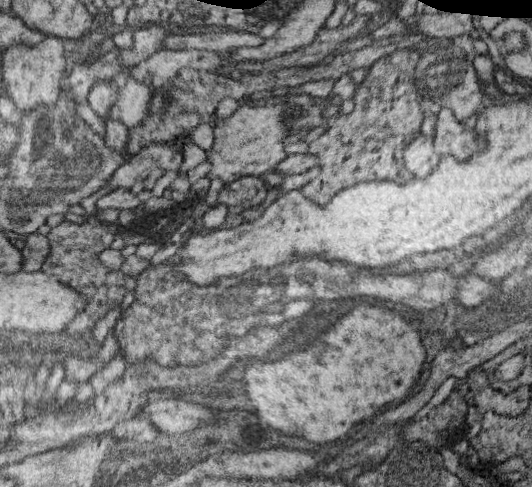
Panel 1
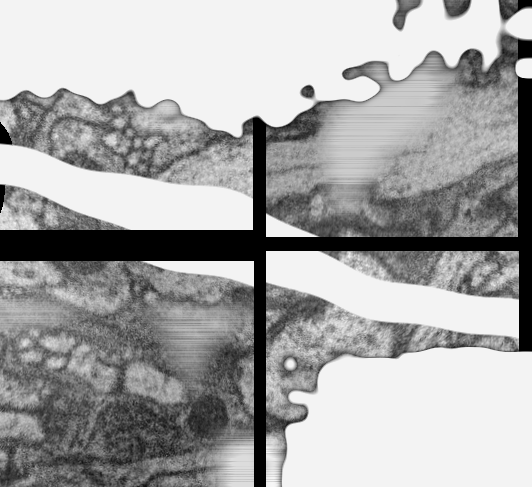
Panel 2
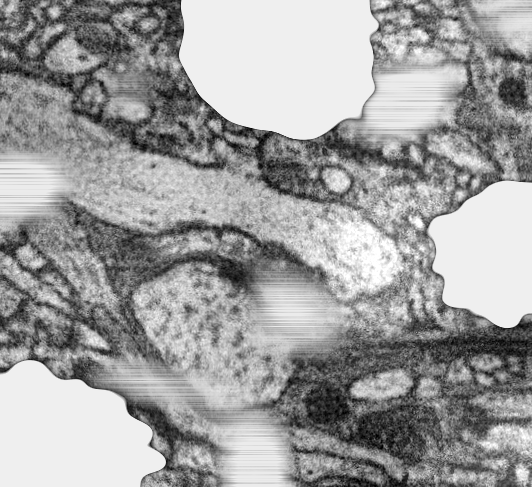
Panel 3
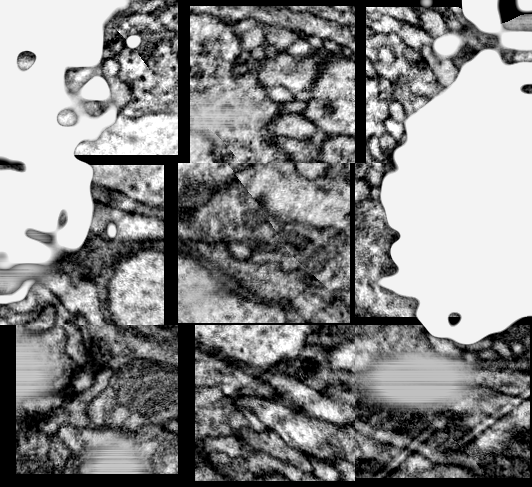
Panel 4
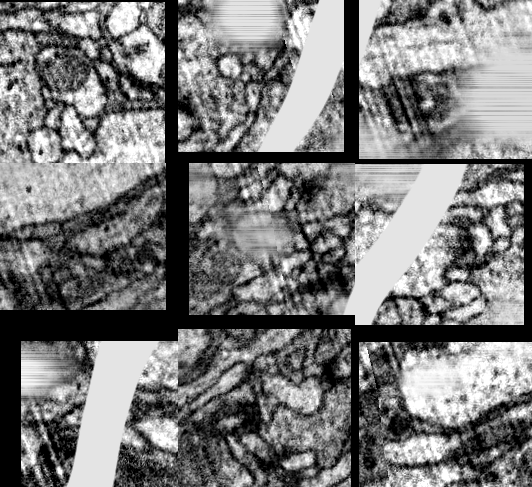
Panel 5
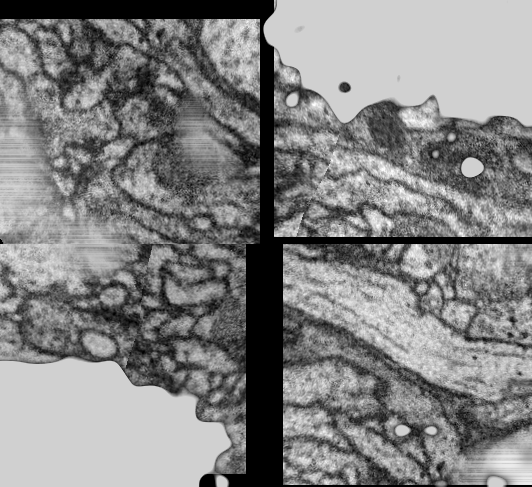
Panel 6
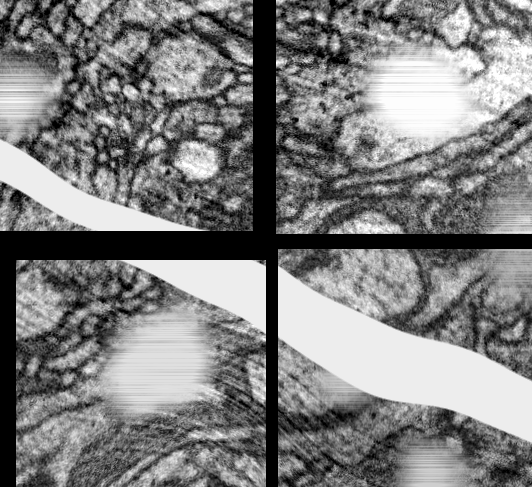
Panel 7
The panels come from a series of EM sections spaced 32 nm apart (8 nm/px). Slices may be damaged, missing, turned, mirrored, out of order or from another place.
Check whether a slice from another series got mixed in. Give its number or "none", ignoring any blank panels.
none

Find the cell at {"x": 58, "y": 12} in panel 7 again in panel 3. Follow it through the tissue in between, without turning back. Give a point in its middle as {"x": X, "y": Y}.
{"x": 423, "y": 55}

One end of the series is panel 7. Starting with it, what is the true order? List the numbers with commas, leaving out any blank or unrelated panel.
7, 4, 1, 5, 6, 3, 2

